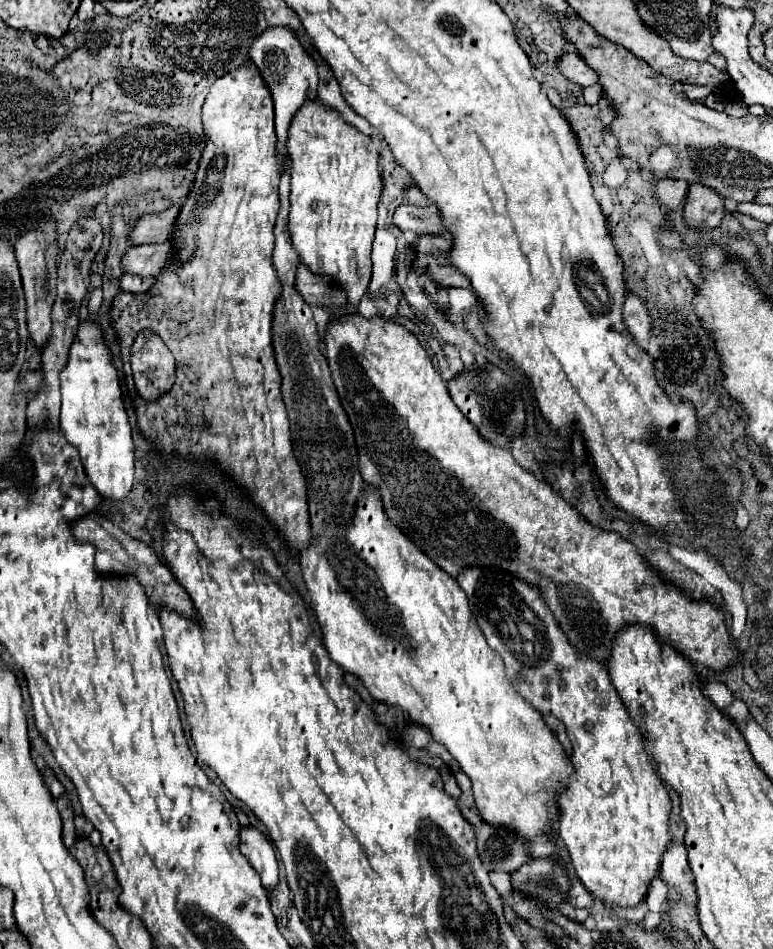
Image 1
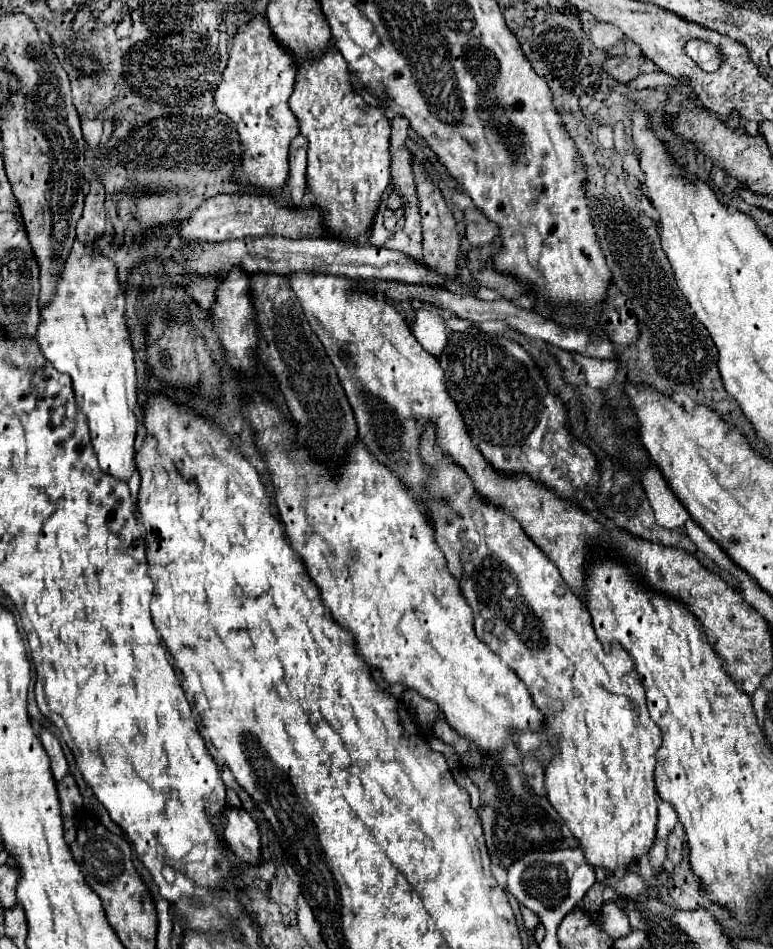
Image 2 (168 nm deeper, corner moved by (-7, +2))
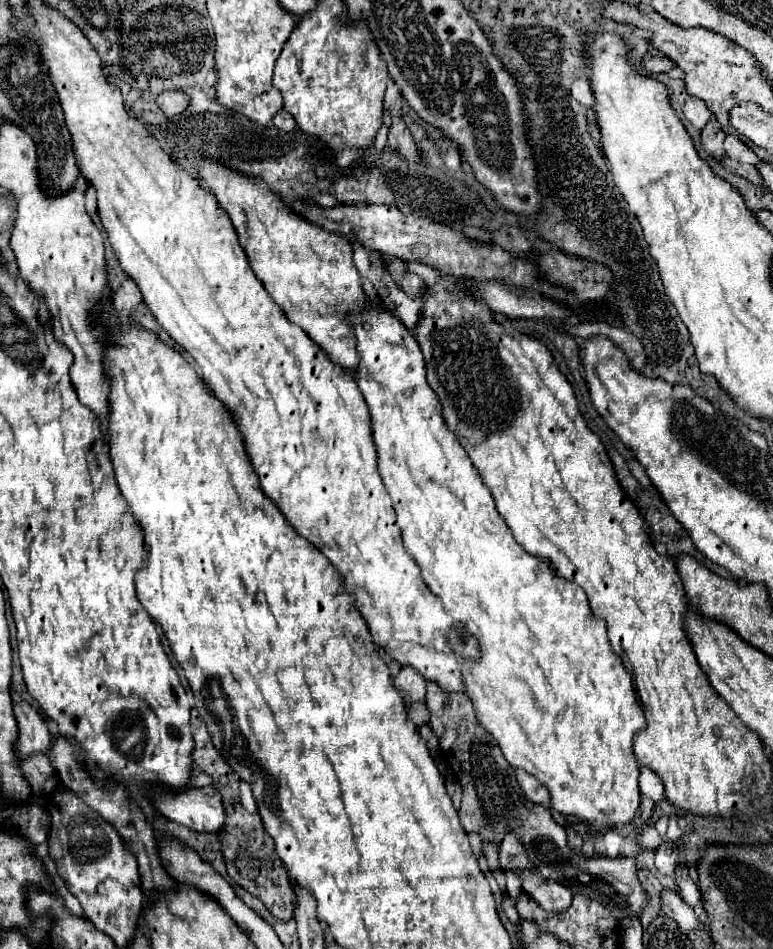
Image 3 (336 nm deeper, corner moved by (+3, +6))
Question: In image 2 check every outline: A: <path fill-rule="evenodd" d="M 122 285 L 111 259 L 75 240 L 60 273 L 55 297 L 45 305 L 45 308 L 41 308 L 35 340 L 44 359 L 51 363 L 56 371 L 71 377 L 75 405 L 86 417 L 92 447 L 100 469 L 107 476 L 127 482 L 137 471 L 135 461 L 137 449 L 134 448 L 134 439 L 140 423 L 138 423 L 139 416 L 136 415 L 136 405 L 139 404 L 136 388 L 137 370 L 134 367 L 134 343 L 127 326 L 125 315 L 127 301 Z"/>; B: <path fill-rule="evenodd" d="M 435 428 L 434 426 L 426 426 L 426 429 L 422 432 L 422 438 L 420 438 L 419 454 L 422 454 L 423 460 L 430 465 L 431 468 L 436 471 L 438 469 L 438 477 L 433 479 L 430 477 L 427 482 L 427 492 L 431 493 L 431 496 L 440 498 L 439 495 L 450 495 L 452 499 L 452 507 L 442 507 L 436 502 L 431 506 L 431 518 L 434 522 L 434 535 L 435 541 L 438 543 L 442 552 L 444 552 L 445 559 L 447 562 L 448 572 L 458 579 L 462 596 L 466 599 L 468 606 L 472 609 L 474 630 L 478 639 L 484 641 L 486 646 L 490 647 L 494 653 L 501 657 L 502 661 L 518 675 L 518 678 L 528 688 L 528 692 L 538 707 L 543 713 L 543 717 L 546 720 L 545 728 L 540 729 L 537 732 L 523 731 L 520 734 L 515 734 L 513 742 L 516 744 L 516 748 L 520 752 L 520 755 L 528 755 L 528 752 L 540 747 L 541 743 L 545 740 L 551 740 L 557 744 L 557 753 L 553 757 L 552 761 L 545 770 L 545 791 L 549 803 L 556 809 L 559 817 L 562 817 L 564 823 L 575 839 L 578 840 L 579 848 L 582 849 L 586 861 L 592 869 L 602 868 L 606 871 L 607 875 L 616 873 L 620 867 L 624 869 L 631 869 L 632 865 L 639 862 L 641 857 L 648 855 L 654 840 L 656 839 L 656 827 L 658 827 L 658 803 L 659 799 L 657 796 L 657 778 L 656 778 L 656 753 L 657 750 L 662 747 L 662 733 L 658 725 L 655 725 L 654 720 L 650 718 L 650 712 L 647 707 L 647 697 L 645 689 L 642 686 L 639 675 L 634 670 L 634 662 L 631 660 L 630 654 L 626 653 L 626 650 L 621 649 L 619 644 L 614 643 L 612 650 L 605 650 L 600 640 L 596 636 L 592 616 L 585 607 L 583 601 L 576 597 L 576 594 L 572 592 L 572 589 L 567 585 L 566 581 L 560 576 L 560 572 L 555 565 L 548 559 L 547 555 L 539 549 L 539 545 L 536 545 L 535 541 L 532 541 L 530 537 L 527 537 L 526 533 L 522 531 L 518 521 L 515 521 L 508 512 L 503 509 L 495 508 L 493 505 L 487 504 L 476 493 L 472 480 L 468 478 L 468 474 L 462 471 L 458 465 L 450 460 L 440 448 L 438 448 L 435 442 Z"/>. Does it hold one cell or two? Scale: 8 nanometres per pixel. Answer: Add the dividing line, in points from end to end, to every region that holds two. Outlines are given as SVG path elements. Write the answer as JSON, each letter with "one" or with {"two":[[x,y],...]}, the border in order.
{"A":"one","B":"one"}

